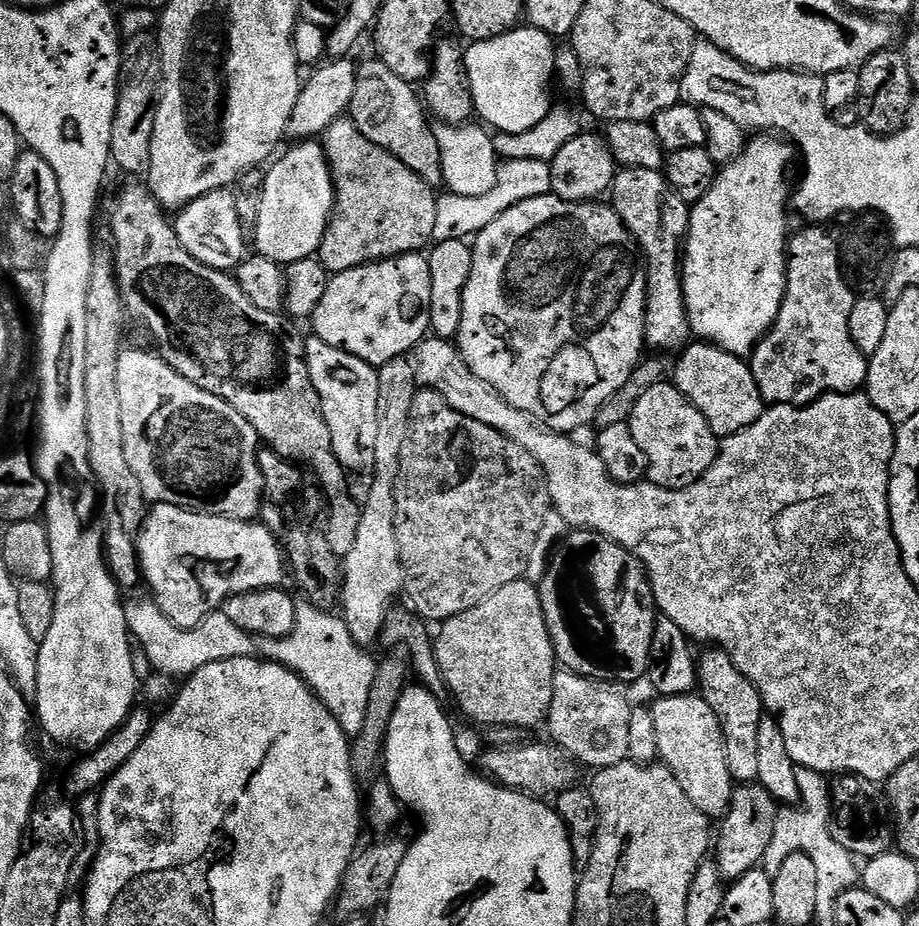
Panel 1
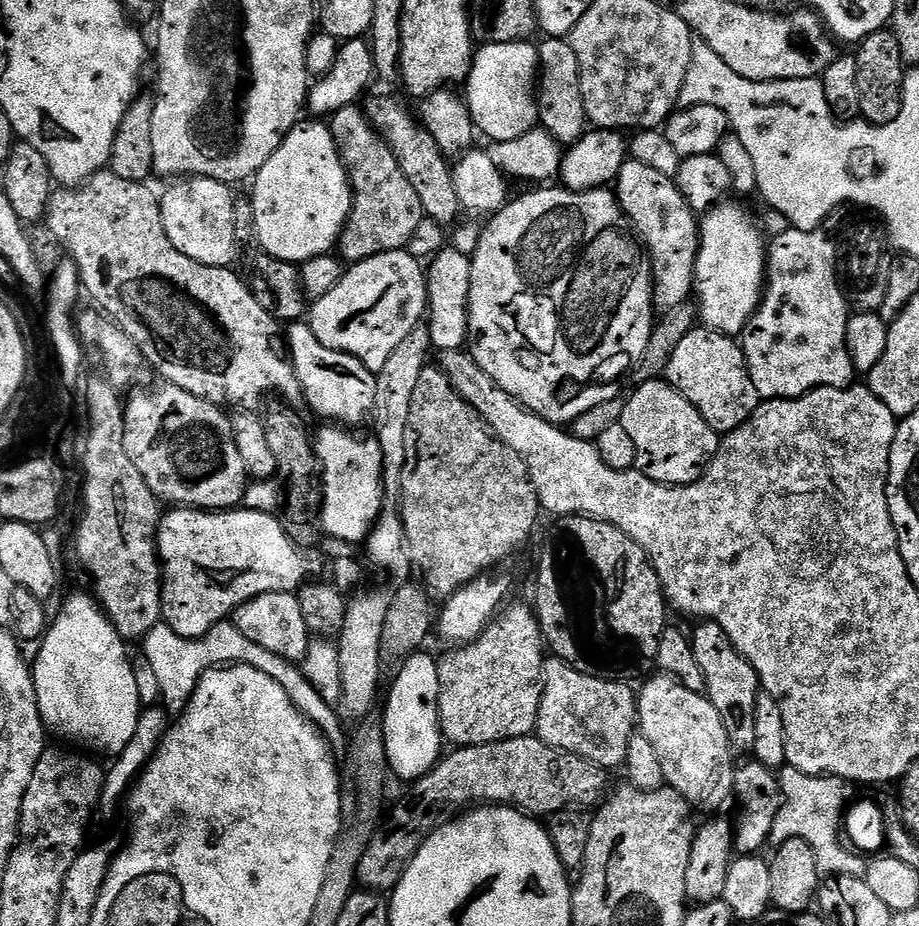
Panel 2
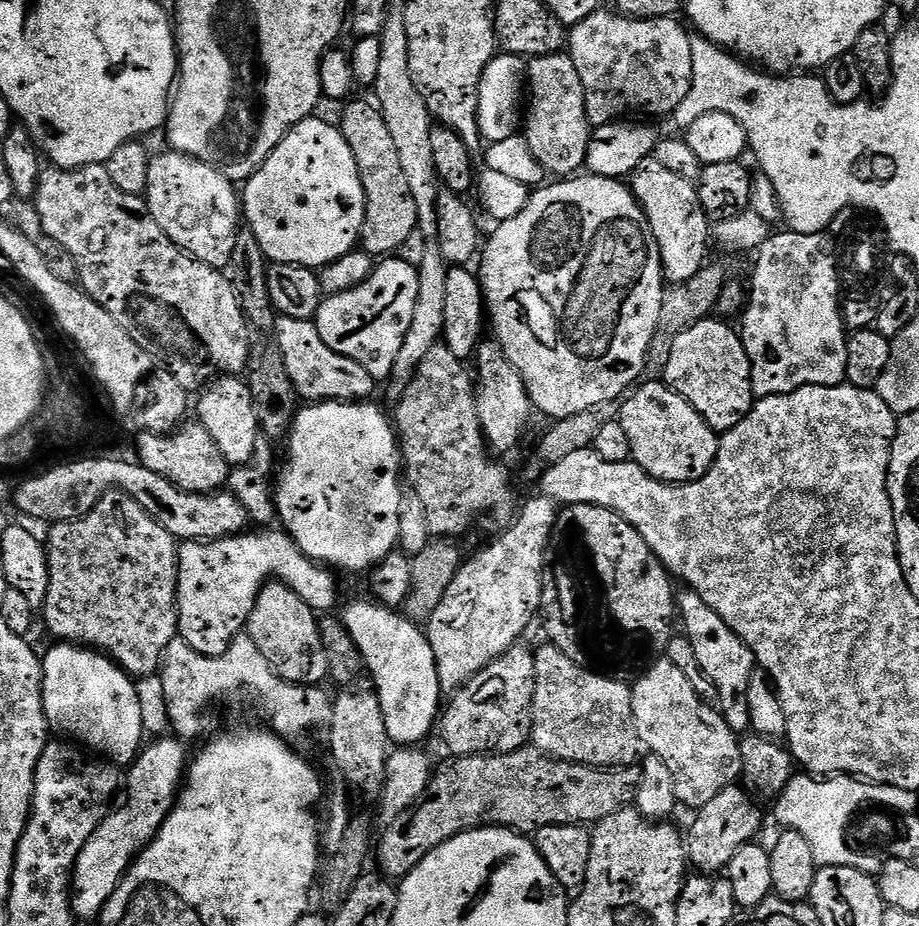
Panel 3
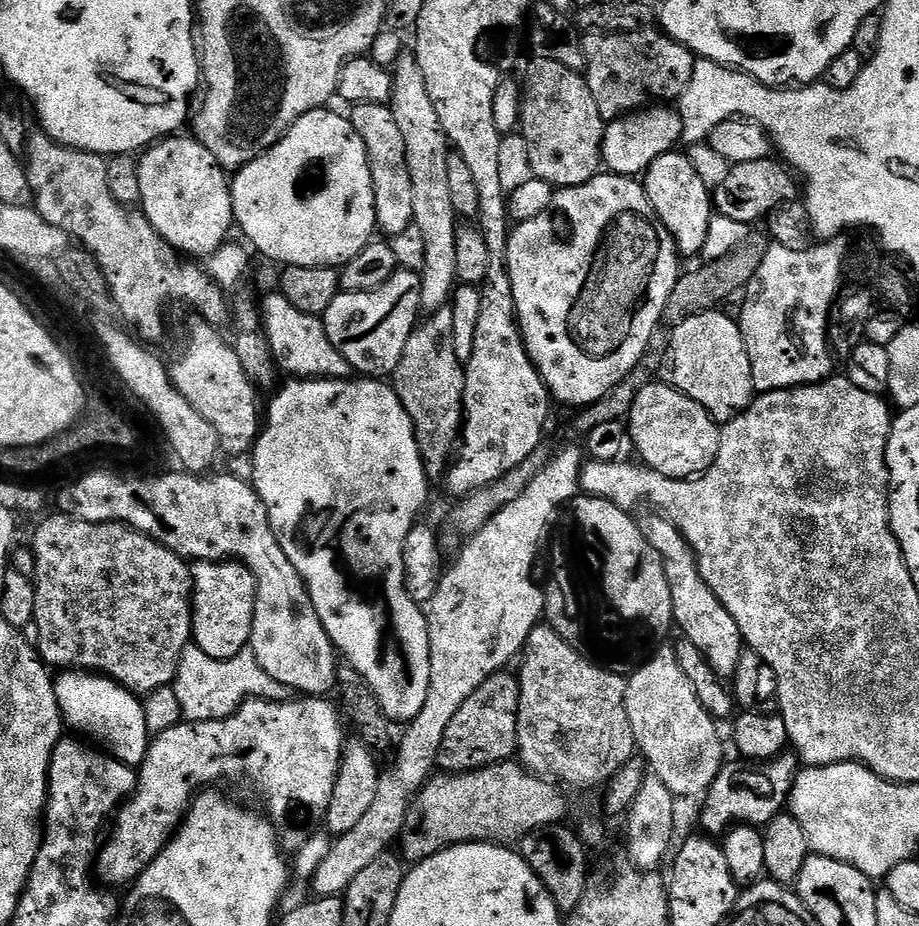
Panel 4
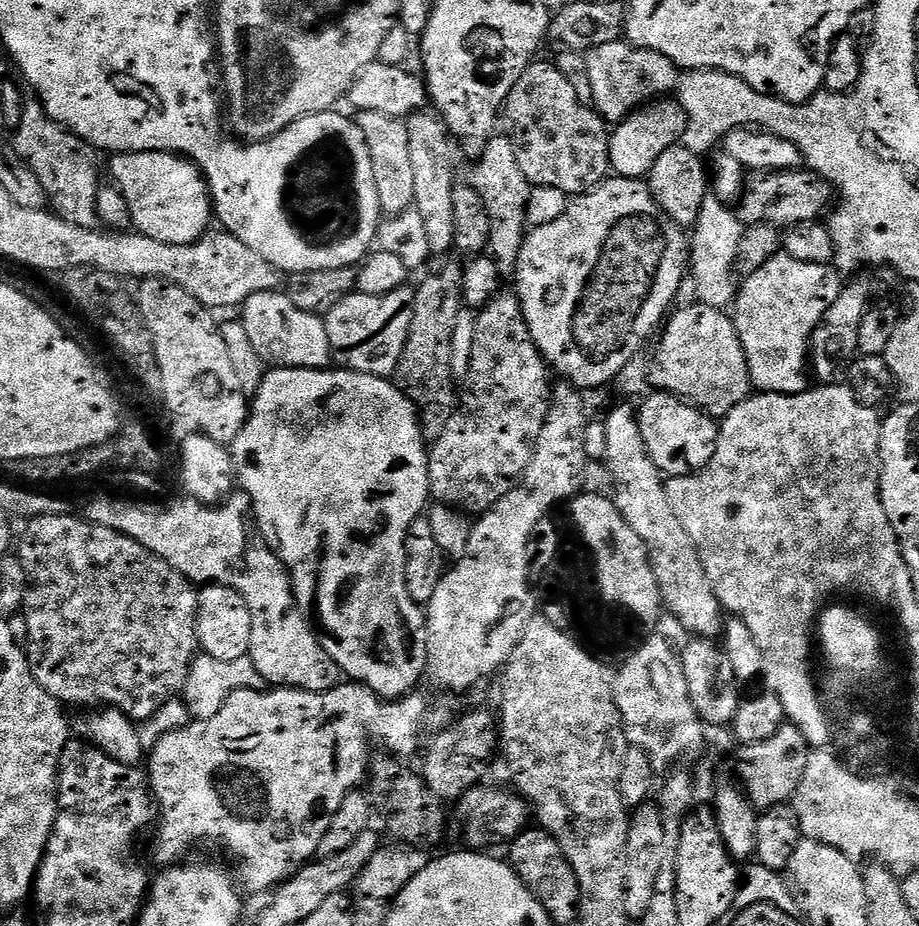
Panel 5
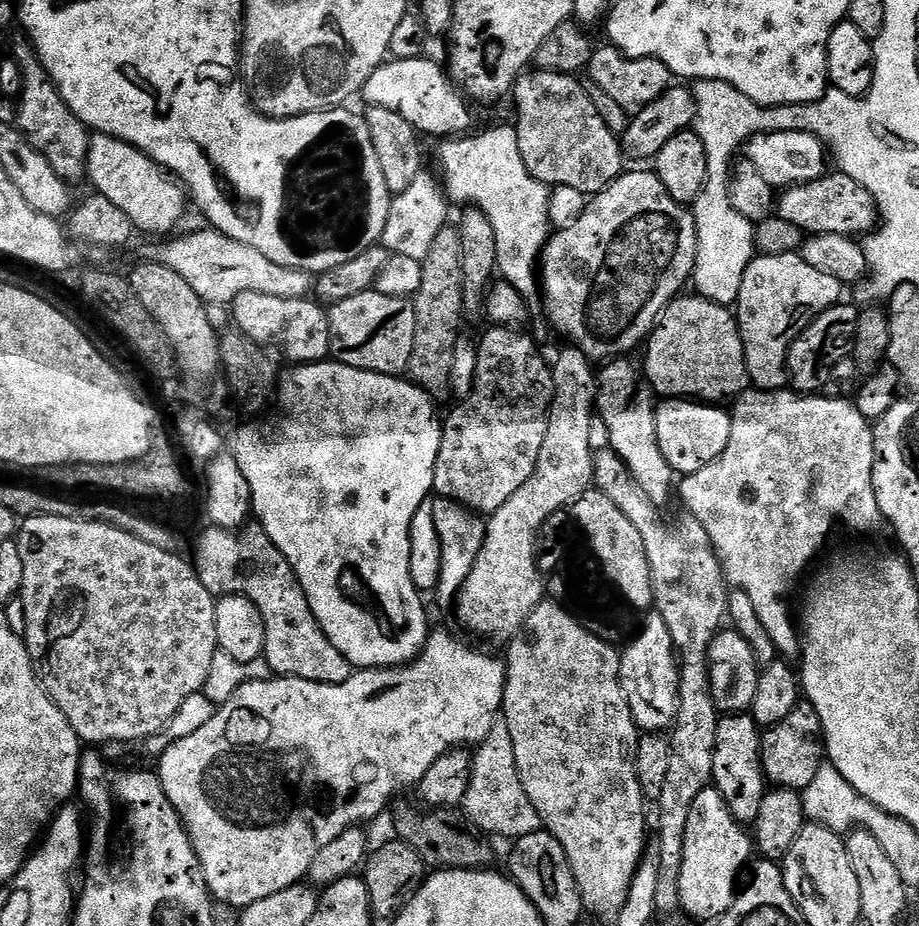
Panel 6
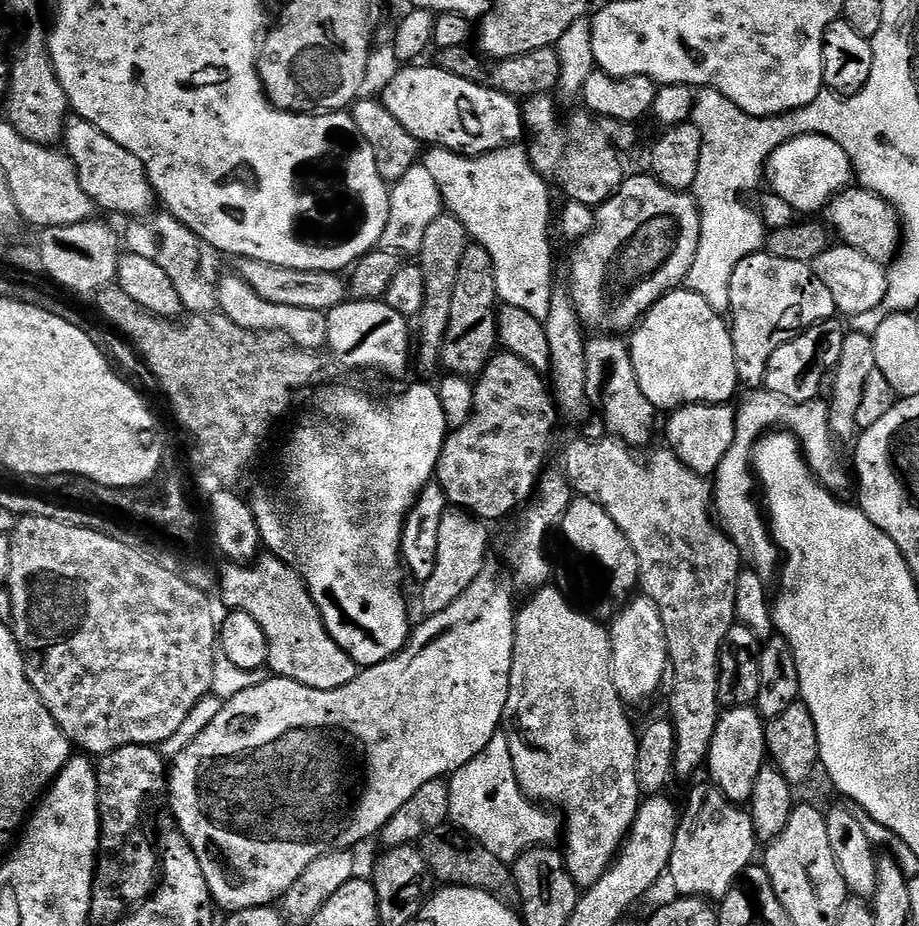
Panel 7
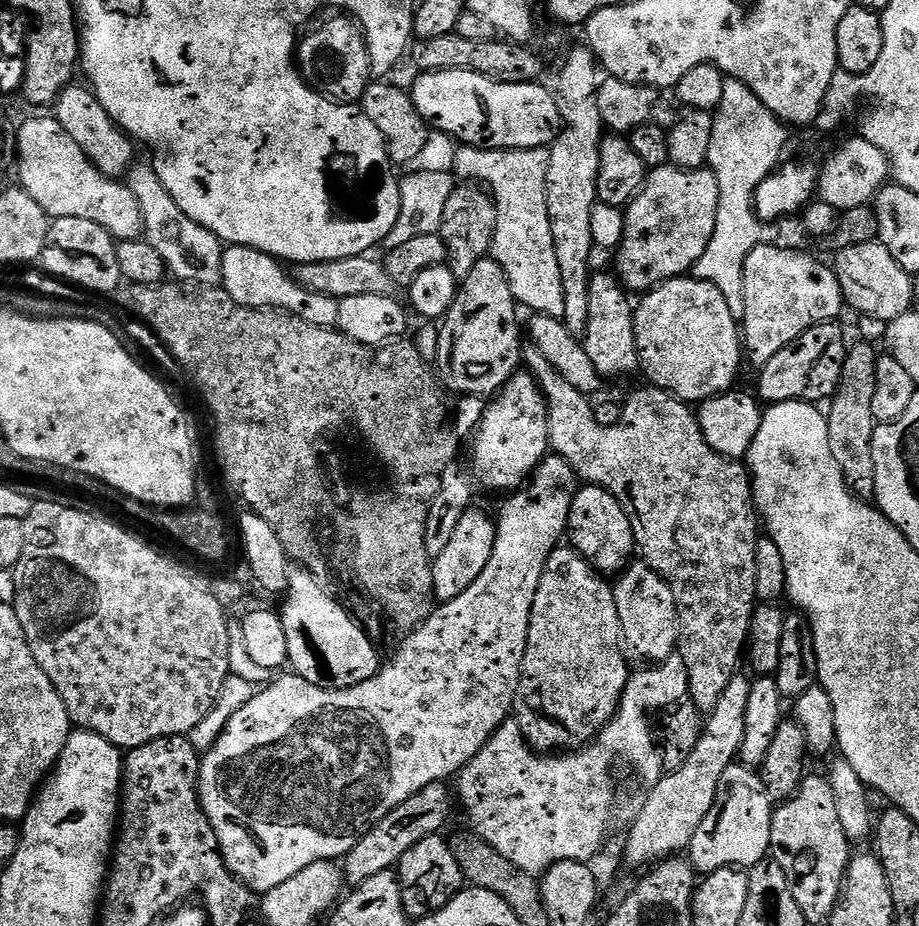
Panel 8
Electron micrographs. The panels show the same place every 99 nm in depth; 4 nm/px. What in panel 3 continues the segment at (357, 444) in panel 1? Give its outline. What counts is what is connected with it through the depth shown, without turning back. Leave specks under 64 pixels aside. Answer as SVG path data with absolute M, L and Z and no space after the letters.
M280 316L274 329L274 339L284 359L286 374L290 374L290 382L294 382L296 387L297 397L304 399L305 396L305 401L343 400L345 402L364 402L371 397L368 395L375 388L378 388L377 381L373 380L370 374L366 374L366 370L362 370L362 366L358 366L358 362L354 362L354 358L346 358L342 354L330 350L330 346L326 346L326 342L322 342L322 334L318 334L316 325L312 320Z

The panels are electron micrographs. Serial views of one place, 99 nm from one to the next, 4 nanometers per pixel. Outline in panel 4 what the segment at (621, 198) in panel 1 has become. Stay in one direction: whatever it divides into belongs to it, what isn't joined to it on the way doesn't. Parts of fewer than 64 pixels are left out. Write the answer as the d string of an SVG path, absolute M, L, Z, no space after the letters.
M678 151L665 152L654 161L643 173L642 183L646 198L655 210L656 217L660 219L660 224L666 226L666 230L674 238L677 253L684 258L699 257L704 251L706 230L714 215L712 194L706 182L698 178L694 166L690 166L688 156L683 151Z

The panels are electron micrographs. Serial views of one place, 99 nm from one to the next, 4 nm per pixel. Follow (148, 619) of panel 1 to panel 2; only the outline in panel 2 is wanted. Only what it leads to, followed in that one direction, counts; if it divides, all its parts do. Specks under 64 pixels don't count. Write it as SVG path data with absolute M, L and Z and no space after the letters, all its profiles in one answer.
M161 622L156 625L154 630L150 630L148 636L144 637L142 647L144 647L145 657L135 657L132 660L132 669L138 687L139 700L143 707L157 705L158 698L161 696L164 699L163 707L169 713L179 714L187 708L202 674L206 674L212 668L245 664L251 668L262 670L262 674L274 678L274 682L278 682L278 686L282 686L282 690L286 690L286 694L290 694L296 709L323 733L335 758L342 760L347 757L348 736L344 734L342 728L344 724L337 709L325 702L325 699L318 694L318 690L304 677L303 671L295 663L278 658L274 654L270 654L268 650L262 650L262 646L258 646L258 642L250 642L250 638L246 638L246 634L242 634L242 630L238 630L238 626L234 626L231 622L225 622L212 628L200 640L182 638L174 629Z

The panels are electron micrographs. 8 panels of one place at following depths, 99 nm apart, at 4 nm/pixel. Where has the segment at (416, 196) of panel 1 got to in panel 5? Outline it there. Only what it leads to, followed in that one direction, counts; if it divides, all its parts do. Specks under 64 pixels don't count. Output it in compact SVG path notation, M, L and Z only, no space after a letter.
M363 112L358 116L366 146L370 146L370 158L374 162L374 176L378 186L380 211L385 217L400 216L415 205L414 165L410 158L410 134L401 117L380 112Z

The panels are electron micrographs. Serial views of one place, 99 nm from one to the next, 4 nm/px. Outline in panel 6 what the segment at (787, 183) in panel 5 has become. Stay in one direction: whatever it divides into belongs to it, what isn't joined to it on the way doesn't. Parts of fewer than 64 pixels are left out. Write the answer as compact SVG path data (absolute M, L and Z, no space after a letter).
M829 171L822 178L783 189L778 196L778 215L798 226L809 237L838 234L853 238L863 237L877 227L878 215L874 198L866 186L858 186L850 174Z

